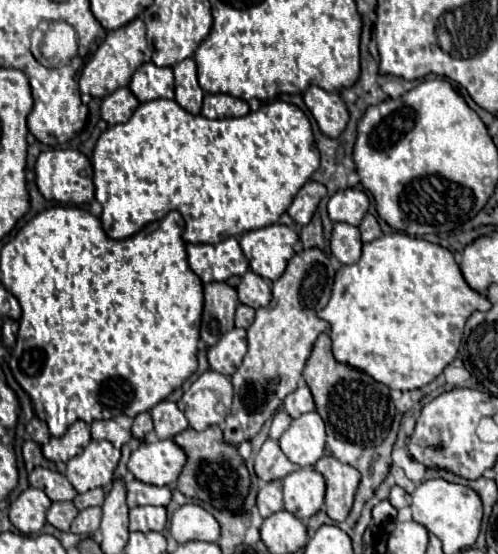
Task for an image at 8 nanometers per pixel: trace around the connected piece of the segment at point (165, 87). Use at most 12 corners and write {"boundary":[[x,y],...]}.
{"boundary":[[143,63],[129,85],[145,103],[173,99],[173,71]]}

